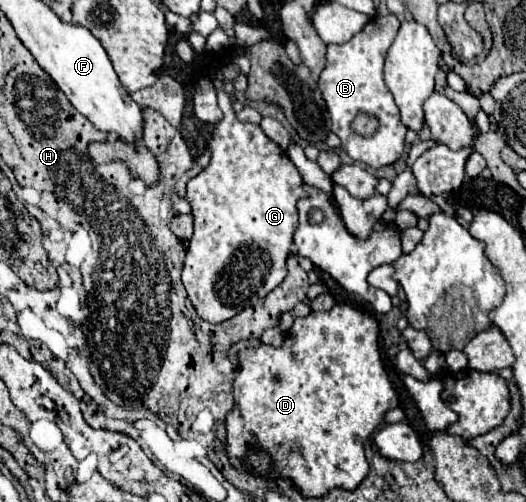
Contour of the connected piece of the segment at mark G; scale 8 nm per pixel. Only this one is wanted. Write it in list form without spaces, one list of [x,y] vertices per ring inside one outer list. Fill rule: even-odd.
[[[221,71],[213,75],[213,85],[225,117],[215,125],[213,137],[209,141],[211,163],[187,183],[187,199],[195,215],[195,233],[187,247],[183,285],[201,319],[209,323],[223,323],[241,309],[261,301],[285,279],[285,259],[291,253],[293,233],[297,227],[295,203],[303,198],[303,179],[287,153],[277,143],[273,143],[259,125],[241,123],[235,117],[233,99],[223,89]]]

